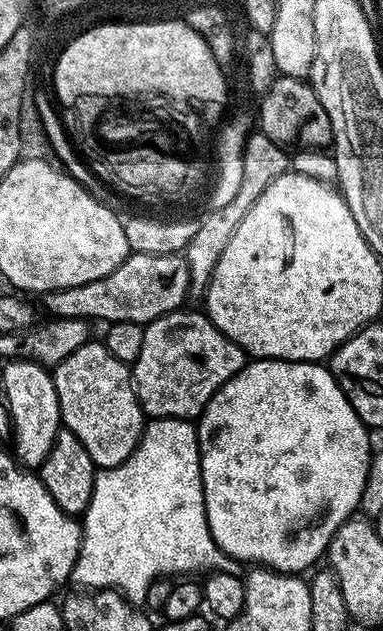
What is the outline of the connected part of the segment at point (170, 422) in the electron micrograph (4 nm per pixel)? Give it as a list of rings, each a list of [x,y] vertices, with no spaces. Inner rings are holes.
[[[151,418],[145,423],[142,431],[142,439],[138,441],[137,448],[119,466],[108,466],[97,471],[95,475],[95,486],[92,488],[91,502],[87,504],[84,519],[81,521],[82,543],[78,549],[78,562],[74,565],[73,577],[78,578],[79,587],[86,590],[117,590],[123,594],[129,602],[135,604],[145,603],[146,587],[155,578],[162,576],[198,576],[203,572],[228,572],[238,574],[239,563],[228,557],[221,548],[212,540],[212,532],[208,528],[208,516],[204,504],[204,492],[202,489],[202,473],[200,472],[200,452],[198,451],[198,432],[193,421],[185,418]]]

